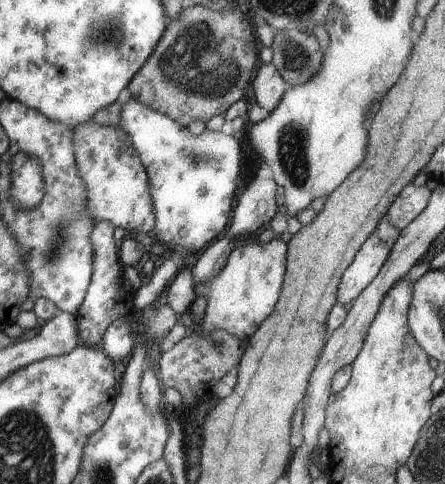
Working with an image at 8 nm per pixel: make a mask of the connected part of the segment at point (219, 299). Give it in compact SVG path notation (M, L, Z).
M274 238L266 244L256 243L252 239L235 244L235 248L228 256L222 271L210 281L205 281L194 288L196 298L203 297L207 303L203 313L203 320L198 326L202 334L208 335L215 329L221 329L239 337L246 344L250 336L259 328L259 325L273 312L279 300L286 273L287 251L287 244L281 241L280 238Z

